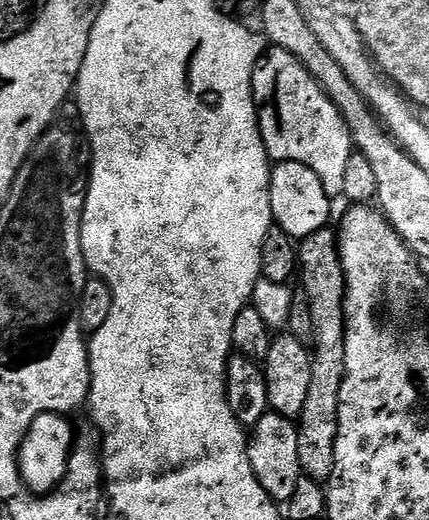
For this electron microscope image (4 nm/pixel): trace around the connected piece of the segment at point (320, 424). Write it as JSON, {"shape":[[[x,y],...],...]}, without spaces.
{"shape":[[[333,230],[316,231],[301,240],[296,247],[296,279],[302,282],[301,298],[306,301],[306,310],[311,317],[313,335],[312,354],[310,356],[310,380],[308,397],[296,420],[298,428],[298,457],[305,478],[313,481],[326,481],[330,478],[334,464],[334,441],[338,428],[338,389],[342,384],[342,366],[344,365],[344,341],[346,340],[346,322],[342,313],[342,302],[346,296],[345,276],[338,260],[338,242]]]}

